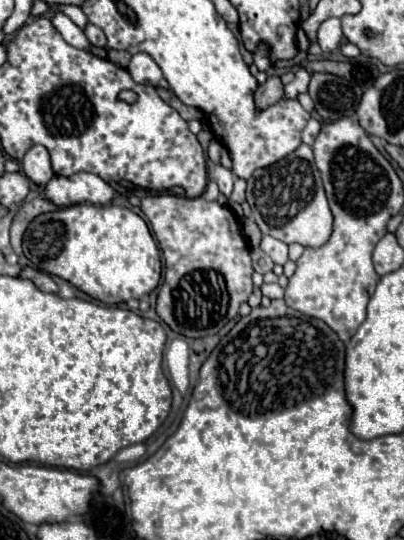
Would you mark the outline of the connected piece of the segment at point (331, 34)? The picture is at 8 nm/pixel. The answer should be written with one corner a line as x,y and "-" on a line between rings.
327,19
323,21
323,25
319,27
319,45
325,53
335,51
341,45
341,23
339,19

